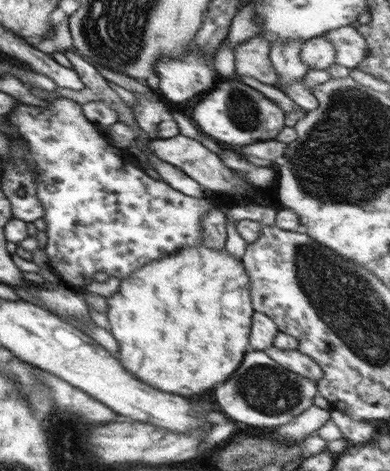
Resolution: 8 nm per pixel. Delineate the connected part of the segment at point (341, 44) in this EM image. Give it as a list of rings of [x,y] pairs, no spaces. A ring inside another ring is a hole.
[[[350,25],[328,31],[324,36],[334,44],[337,53],[335,63],[339,66],[352,70],[368,56],[368,46],[365,37],[356,28]]]

